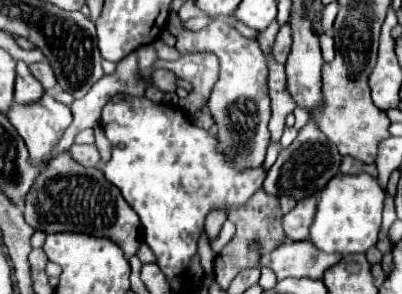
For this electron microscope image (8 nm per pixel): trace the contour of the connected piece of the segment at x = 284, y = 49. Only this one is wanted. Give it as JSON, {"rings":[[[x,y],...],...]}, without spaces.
{"rings":[[[285,24],[285,26],[281,26],[275,46],[273,46],[273,54],[275,54],[277,62],[287,60],[287,56],[291,52],[291,44],[293,44],[293,30],[291,30],[291,24]]]}

